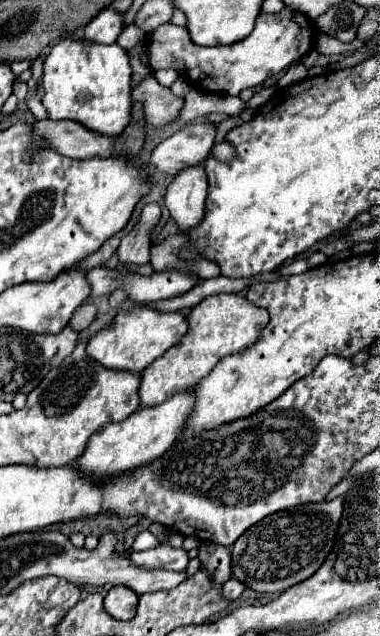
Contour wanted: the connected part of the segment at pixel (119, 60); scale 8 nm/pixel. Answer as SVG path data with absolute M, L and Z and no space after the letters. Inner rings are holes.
M61 40L43 64L43 106L51 120L73 120L103 136L119 136L131 122L131 66L119 44L97 46L83 40Z

